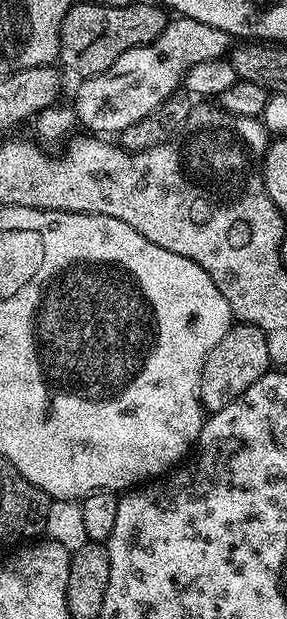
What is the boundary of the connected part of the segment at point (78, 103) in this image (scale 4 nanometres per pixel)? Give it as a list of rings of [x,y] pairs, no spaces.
[[[188,16],[172,19],[165,30],[153,42],[125,50],[109,70],[96,76],[88,76],[75,92],[73,109],[78,123],[84,124],[91,134],[118,134],[133,122],[141,122],[161,102],[165,102],[174,92],[180,91],[189,70],[197,62],[213,62],[224,59],[232,51],[233,38],[217,26],[197,22]]]

